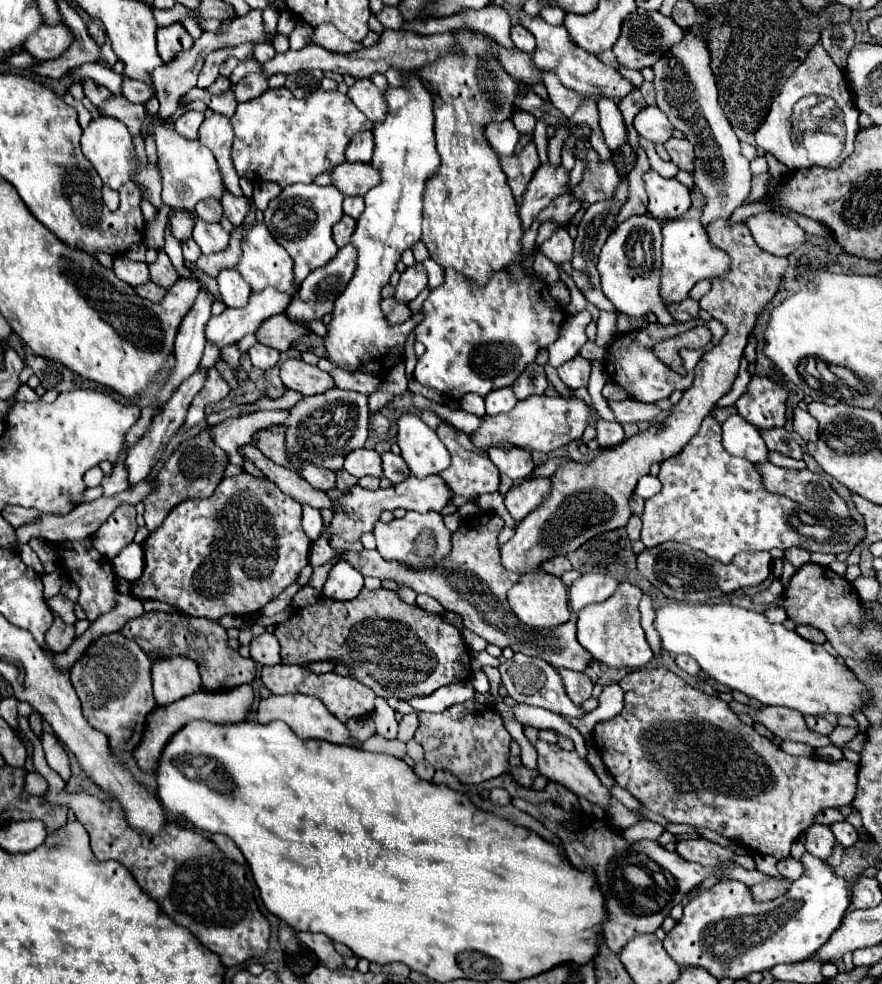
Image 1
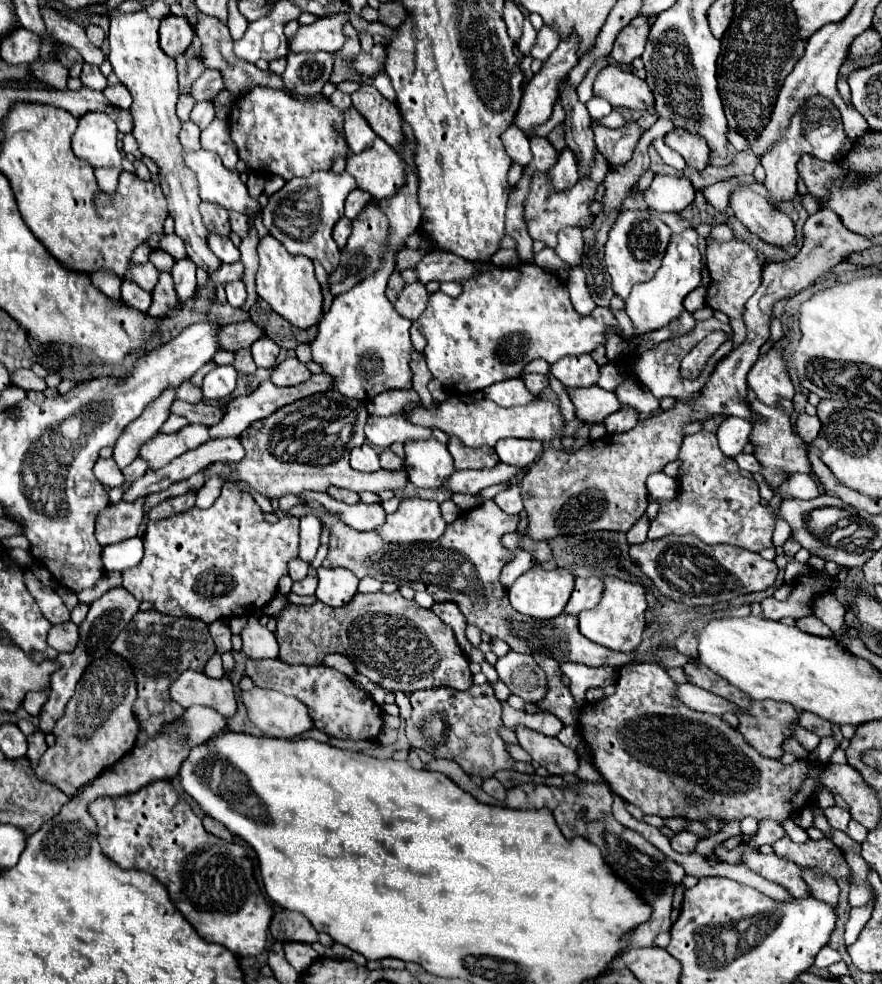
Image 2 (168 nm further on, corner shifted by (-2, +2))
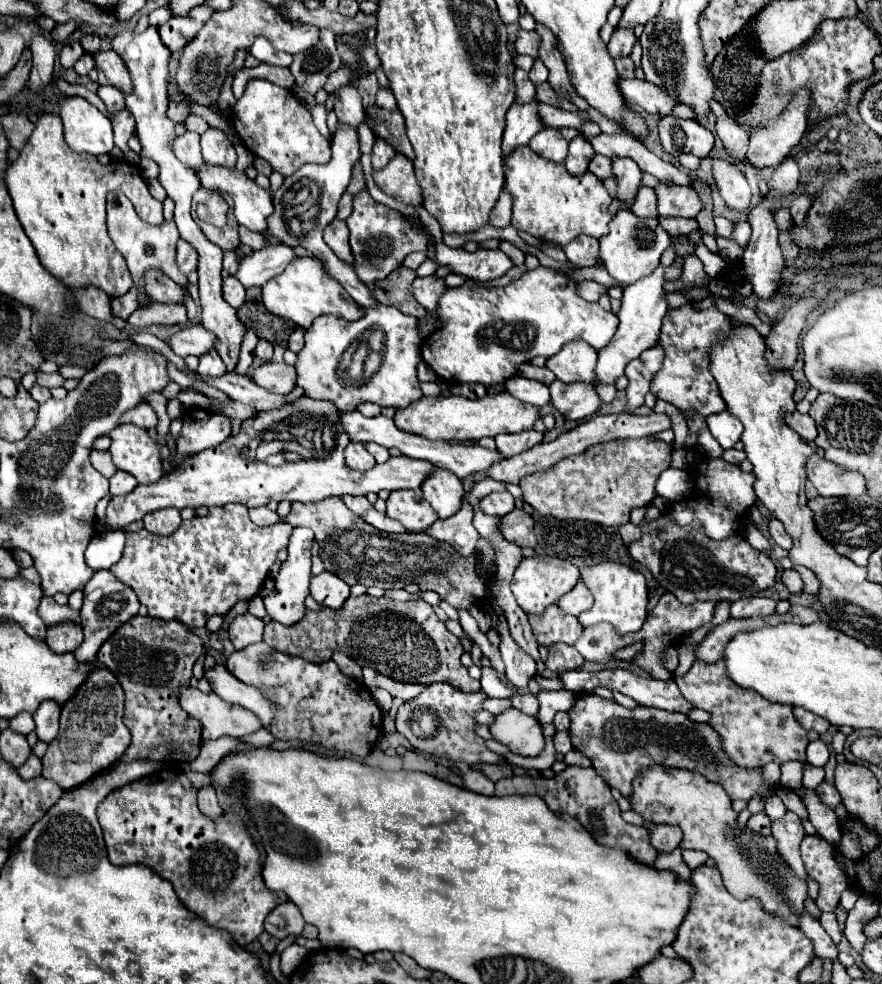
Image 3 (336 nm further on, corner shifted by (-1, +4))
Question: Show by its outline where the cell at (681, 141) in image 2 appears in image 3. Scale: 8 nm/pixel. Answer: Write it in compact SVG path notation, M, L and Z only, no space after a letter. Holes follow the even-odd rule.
M664 116L658 124L662 146L668 154L678 156L692 152L698 158L706 158L714 146L714 136L696 120L684 120L678 116Z

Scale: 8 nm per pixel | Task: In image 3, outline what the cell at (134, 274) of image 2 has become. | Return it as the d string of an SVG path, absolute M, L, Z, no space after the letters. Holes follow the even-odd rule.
M148 272L146 288L148 294L160 304L184 304L186 290L166 276L160 276L160 272Z

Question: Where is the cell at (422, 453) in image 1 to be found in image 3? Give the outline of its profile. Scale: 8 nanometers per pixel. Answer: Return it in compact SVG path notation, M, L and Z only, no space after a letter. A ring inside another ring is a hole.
M436 468L434 474L422 484L422 492L440 520L454 516L462 506L462 482L456 474L448 472L446 468Z

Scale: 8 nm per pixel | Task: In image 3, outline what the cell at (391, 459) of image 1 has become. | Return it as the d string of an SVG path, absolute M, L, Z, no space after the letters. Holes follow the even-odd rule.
M370 442L370 444L366 444L366 450L376 458L376 462L378 464L382 464L382 462L386 462L388 458L390 458L390 454L388 454L388 450L384 448L384 446L380 446L380 444L374 444L374 442Z

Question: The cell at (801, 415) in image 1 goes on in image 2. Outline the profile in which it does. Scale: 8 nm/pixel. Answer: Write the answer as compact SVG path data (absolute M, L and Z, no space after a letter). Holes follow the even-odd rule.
M799 414L799 418L797 418L797 432L799 432L799 436L801 436L807 444L817 438L819 428L821 428L821 422L819 422L817 416Z

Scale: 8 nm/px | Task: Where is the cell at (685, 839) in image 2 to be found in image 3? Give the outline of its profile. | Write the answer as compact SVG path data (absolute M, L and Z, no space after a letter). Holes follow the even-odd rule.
M656 824L650 828L650 844L658 852L672 852L674 848L678 848L680 840L682 840L682 832L676 826Z

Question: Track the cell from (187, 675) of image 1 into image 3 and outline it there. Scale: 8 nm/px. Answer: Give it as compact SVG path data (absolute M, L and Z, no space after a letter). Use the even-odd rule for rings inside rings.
M182 688L182 708L202 722L202 740L216 740L222 736L242 738L262 728L262 722L250 710L224 702L220 696L204 694L198 688Z

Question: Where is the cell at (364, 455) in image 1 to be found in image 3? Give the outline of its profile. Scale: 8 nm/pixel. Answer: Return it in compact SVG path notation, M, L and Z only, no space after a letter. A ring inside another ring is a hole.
M348 444L344 450L344 460L352 470L370 470L376 460L362 444Z

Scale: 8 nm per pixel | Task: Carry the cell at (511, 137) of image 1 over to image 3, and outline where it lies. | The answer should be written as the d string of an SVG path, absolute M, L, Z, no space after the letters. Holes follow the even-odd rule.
M524 146L524 148L516 148L512 156L506 156L506 190L512 194L512 226L528 232L530 236L542 242L566 246L572 240L576 240L580 234L602 238L608 232L608 224L612 220L612 216L608 214L608 206L612 198L604 188L602 180L592 172L586 172L582 176L572 176L564 168L564 164L550 162L538 156L536 152L532 152L528 146Z

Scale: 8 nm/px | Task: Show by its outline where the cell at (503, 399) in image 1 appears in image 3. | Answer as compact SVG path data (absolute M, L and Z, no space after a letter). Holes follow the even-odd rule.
M512 376L506 380L506 392L512 394L514 398L528 402L532 406L544 406L550 400L548 386L538 382L538 380L528 380L522 376Z

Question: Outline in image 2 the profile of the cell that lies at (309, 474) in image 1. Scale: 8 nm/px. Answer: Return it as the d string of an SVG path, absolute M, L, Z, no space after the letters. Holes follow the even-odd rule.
M331 486L329 488L329 496L341 500L341 502L347 502L347 504L357 504L359 502L359 496L351 490L345 490L345 488L337 488L337 486Z

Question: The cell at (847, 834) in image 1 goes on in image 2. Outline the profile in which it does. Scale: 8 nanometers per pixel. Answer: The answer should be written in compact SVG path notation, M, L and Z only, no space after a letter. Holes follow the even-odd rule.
M839 806L827 808L827 810L825 810L825 816L827 816L829 824L831 824L833 828L837 828L837 830L847 830L847 824L849 824L849 820L851 820L849 810L843 810L843 808L839 808Z

